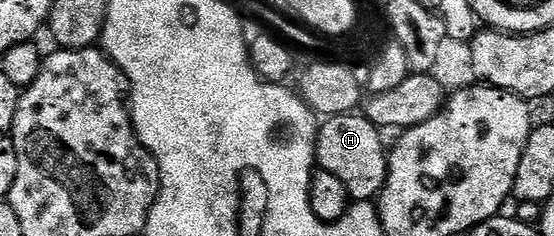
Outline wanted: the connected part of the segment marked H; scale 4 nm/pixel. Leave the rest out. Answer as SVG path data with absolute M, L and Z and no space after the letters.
M362 112L335 114L321 123L316 143L317 165L338 177L354 202L377 199L386 184L388 146L382 143L382 134L383 131L372 125Z

